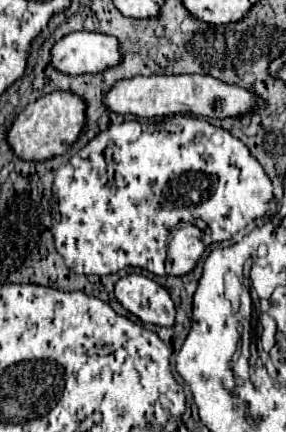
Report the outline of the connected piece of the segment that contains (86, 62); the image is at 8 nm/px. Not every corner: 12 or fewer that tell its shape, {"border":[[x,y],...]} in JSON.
{"border":[[69,33],[51,47],[67,75],[99,73],[121,61],[101,33]]}

